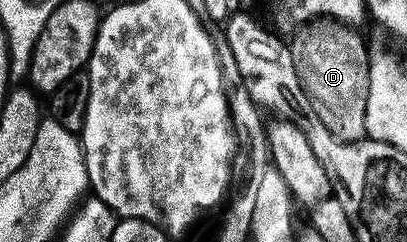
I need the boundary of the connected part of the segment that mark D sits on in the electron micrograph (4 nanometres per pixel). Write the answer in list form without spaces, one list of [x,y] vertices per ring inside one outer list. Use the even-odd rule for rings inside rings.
[[[322,17],[302,25],[292,34],[288,44],[302,93],[309,100],[317,119],[328,128],[331,135],[343,142],[360,141],[366,136],[365,103],[368,101],[371,53],[359,34],[356,28]]]

